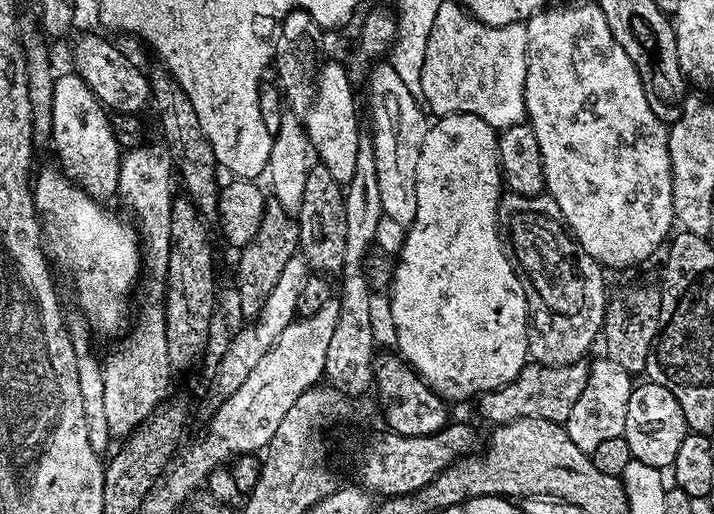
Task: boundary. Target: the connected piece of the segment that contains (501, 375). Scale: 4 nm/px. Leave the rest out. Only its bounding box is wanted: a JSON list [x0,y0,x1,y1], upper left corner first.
[390,114,530,402]

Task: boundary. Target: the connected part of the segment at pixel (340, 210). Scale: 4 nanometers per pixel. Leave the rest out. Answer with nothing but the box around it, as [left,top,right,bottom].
[298,162,346,274]

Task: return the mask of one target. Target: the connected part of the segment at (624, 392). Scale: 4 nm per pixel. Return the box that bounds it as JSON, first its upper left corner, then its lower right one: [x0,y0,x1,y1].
[566,358,634,453]

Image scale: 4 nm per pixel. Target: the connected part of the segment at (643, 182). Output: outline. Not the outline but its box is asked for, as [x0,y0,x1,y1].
[524,3,674,270]

